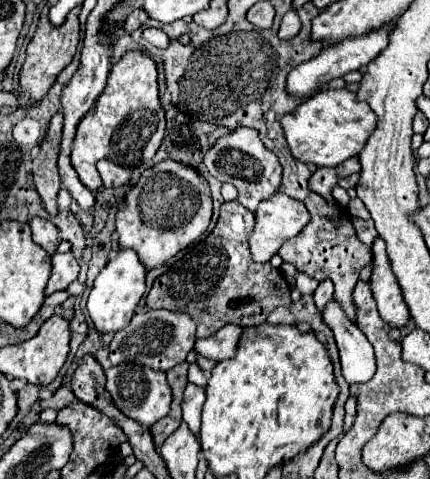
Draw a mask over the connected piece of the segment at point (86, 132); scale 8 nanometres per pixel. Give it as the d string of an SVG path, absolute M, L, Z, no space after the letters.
M142 49L126 51L122 59L112 65L104 91L92 105L92 111L88 111L88 115L76 129L76 139L70 155L72 167L76 169L84 187L88 187L90 191L98 191L102 187L96 168L100 159L108 159L122 167L138 167L154 157L164 139L164 133L166 119L158 97L156 63Z

